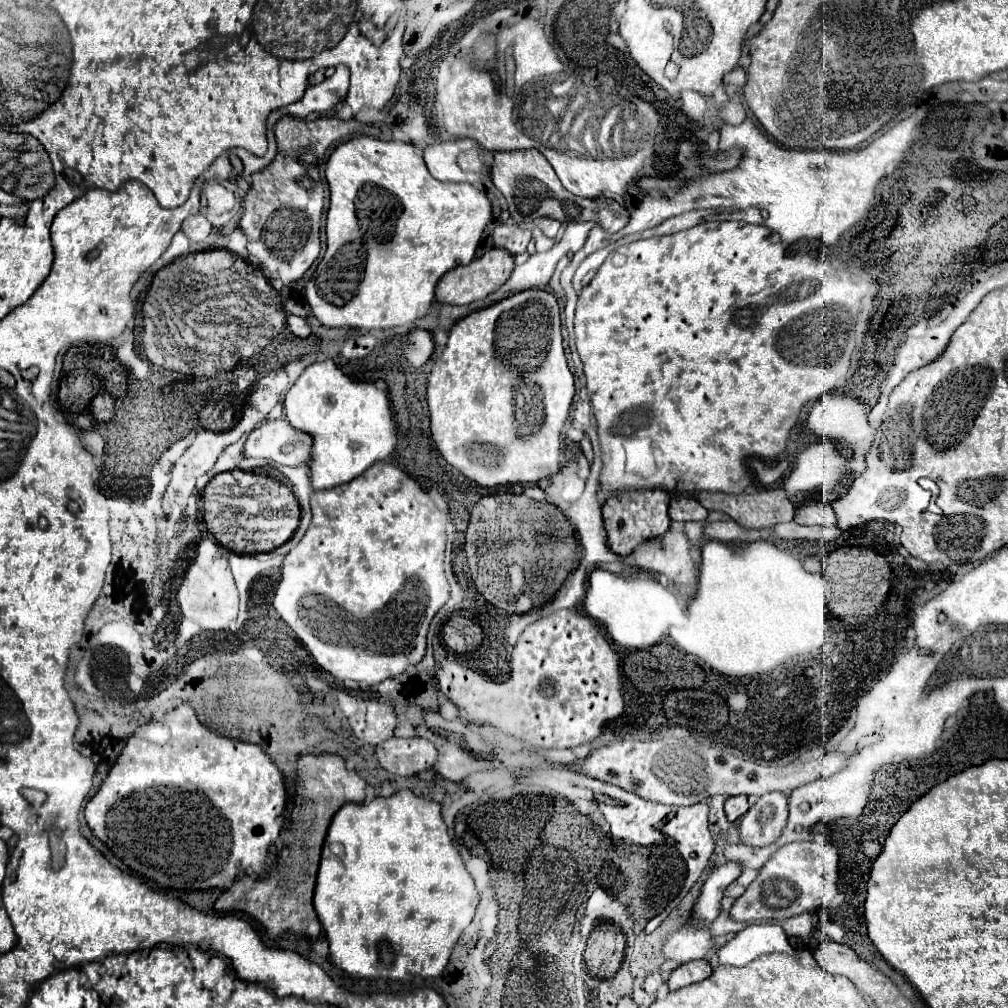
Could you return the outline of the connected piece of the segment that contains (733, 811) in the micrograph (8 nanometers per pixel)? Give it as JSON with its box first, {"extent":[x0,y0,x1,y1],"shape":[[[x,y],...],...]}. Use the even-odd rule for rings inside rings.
{"extent":[724,794,748,822],"shape":[[[738,794],[738,796],[732,796],[726,800],[724,812],[726,812],[726,818],[730,822],[736,822],[746,810],[748,810],[748,798],[744,794]]]}

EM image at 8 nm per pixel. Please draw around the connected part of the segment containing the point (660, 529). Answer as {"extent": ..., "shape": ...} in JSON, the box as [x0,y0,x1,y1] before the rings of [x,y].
{"extent":[602,488,670,554],"shape":[[[642,488],[610,496],[602,504],[602,514],[608,530],[608,546],[612,548],[612,552],[630,554],[640,544],[640,540],[664,534],[670,526],[668,502],[670,502],[670,492],[664,488]]]}

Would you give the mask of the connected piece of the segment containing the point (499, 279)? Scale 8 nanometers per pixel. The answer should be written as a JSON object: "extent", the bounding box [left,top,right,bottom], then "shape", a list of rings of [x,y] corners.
{"extent":[436,248,512,306],"shape":[[[492,248],[484,256],[474,258],[470,264],[456,266],[450,272],[446,272],[446,276],[442,276],[436,286],[436,302],[450,304],[450,306],[462,306],[474,300],[482,300],[488,294],[496,292],[510,278],[510,274],[512,274],[512,254],[500,248]]]}

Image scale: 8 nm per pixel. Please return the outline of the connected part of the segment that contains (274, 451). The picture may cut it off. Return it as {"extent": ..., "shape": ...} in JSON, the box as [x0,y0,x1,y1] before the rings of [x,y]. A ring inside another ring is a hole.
{"extent":[246,418,312,466],"shape":[[[286,418],[266,422],[266,432],[252,432],[246,440],[246,456],[274,460],[284,466],[308,466],[312,436],[296,430]]]}

